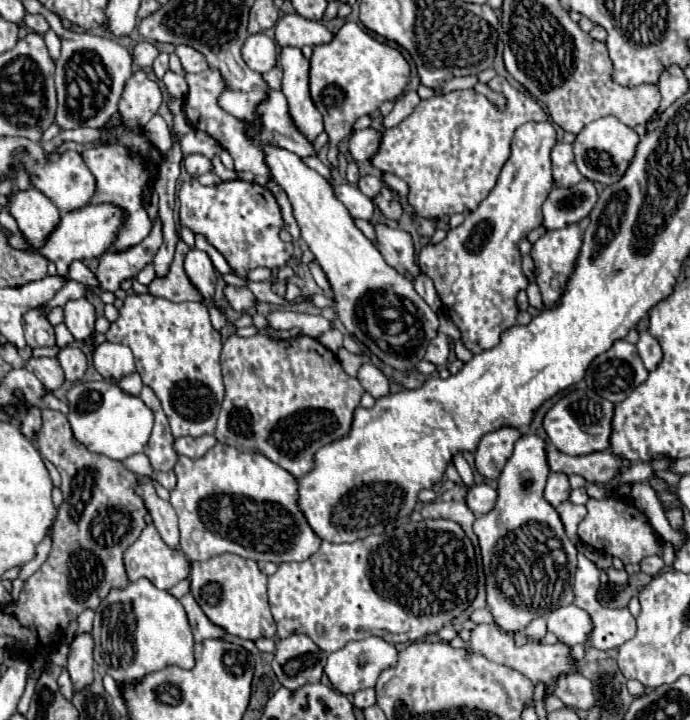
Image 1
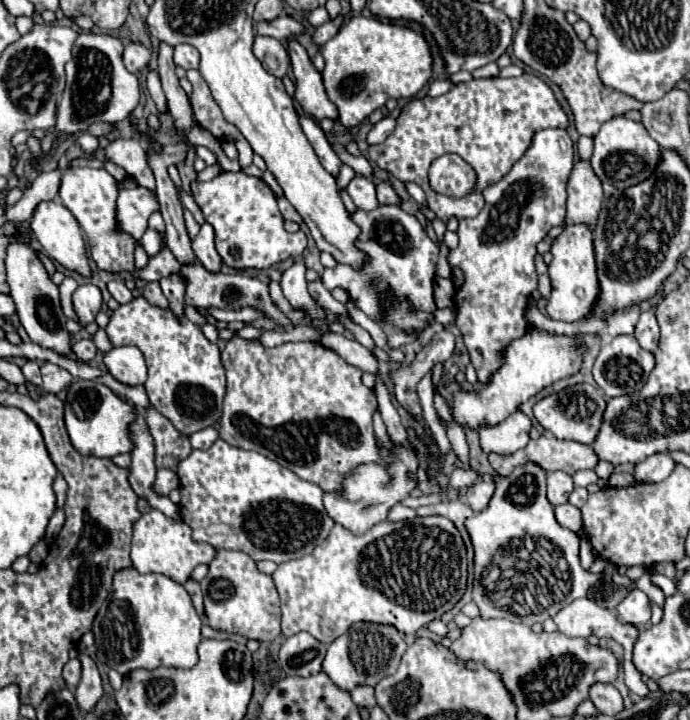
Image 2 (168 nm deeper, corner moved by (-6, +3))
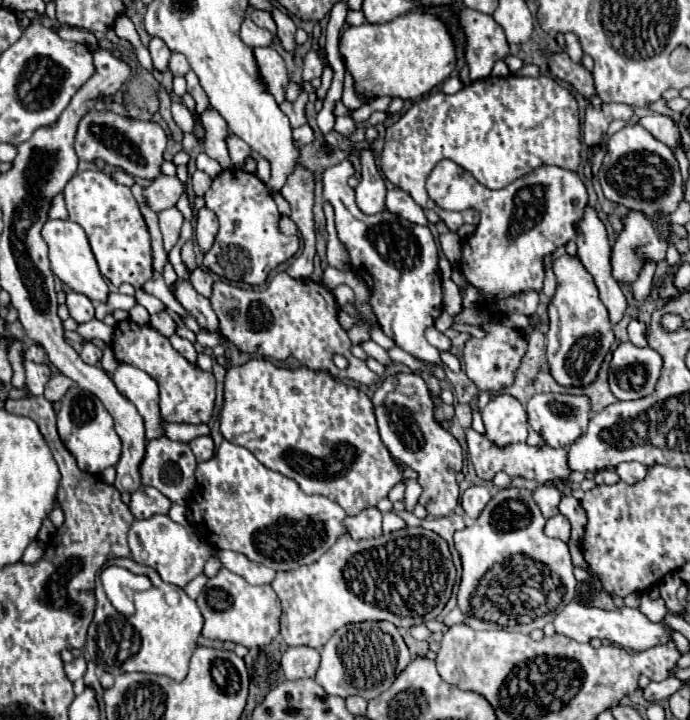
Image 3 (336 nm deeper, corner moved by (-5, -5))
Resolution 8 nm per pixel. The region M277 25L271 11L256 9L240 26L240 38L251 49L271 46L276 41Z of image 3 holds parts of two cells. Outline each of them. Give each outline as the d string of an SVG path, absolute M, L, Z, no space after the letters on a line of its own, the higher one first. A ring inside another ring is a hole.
M256 9L252 11L249 17L258 27L268 29L268 31L271 31L275 35L277 34L277 25L273 20L271 11Z
M246 16L244 21L241 22L240 38L252 50L257 47L271 46L277 40L275 34L268 29L258 27L249 16Z

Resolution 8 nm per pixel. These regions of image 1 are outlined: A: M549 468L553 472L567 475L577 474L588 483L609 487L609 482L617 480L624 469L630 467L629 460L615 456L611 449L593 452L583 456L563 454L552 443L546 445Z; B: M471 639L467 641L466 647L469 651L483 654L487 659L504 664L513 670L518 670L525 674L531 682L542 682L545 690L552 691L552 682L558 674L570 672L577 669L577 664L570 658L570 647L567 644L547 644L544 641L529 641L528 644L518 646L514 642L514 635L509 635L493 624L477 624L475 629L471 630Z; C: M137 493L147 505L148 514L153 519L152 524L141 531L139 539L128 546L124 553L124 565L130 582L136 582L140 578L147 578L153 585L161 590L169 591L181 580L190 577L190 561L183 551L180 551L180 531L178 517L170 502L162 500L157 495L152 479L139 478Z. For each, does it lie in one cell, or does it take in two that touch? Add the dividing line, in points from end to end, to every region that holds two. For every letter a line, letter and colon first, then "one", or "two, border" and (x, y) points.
A: one
B: one
C: two, border (153, 523), (161, 539), (172, 550), (179, 551)

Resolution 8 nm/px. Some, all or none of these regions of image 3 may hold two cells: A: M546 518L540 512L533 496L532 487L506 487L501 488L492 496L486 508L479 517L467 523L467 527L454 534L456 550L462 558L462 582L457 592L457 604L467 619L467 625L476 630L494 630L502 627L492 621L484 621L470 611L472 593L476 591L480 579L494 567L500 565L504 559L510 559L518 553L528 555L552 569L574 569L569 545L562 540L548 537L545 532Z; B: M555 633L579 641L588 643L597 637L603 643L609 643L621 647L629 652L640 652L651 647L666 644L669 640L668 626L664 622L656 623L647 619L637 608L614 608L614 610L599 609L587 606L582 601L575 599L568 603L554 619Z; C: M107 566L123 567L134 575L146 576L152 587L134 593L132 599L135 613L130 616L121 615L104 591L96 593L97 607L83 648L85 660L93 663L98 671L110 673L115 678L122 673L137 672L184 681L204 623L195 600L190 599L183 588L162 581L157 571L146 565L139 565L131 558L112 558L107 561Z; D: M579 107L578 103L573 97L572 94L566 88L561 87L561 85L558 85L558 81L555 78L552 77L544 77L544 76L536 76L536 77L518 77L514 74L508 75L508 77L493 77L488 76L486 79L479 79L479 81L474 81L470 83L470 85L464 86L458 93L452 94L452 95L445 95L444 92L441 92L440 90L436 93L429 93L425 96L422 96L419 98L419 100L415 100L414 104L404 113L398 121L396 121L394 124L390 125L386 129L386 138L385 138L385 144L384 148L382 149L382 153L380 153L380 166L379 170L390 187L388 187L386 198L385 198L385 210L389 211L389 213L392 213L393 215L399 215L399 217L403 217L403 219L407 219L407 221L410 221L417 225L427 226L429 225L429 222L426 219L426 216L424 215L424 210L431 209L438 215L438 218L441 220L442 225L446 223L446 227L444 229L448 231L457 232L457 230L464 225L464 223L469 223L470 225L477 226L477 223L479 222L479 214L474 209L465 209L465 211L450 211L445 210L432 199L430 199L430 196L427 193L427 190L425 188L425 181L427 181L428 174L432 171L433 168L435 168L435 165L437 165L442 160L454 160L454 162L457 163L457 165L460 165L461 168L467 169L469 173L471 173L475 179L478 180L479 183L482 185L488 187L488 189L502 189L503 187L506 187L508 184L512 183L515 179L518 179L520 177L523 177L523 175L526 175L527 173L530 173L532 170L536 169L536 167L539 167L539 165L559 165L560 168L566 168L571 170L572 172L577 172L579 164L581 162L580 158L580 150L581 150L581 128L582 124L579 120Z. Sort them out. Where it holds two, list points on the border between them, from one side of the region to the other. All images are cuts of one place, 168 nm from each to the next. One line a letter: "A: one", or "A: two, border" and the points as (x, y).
A: one
B: one
C: one
D: two, border (390, 186), (402, 188), (423, 210)

